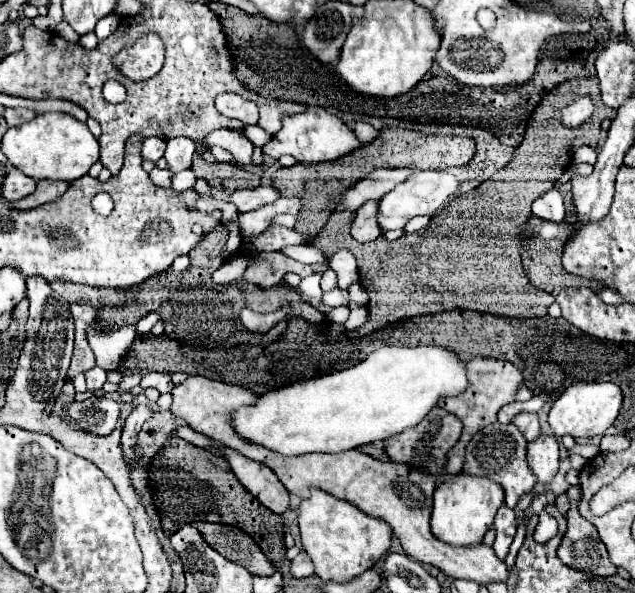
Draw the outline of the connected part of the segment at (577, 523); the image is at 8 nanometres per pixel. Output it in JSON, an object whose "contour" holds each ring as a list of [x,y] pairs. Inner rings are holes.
{"contour":[[[579,485],[571,487],[567,491],[567,499],[571,503],[571,509],[567,513],[567,531],[557,549],[557,557],[567,567],[583,571],[587,575],[597,575],[597,577],[615,575],[617,567],[609,561],[607,549],[599,539],[597,529],[589,521],[585,521],[577,511],[577,503],[581,499],[581,487]]]}

